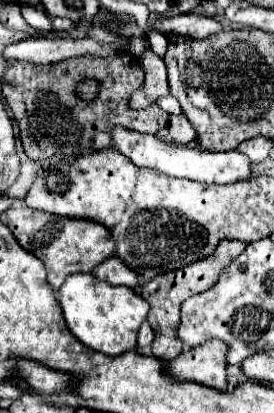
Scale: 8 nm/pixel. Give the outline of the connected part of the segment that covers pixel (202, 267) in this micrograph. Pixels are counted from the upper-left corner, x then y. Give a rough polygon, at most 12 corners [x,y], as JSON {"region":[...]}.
{"region":[[224,239],[216,253],[144,283],[154,357],[176,359],[180,305],[214,285],[246,245]]}

